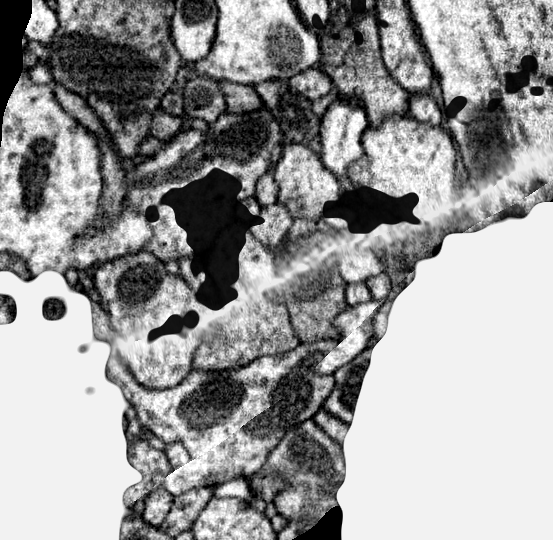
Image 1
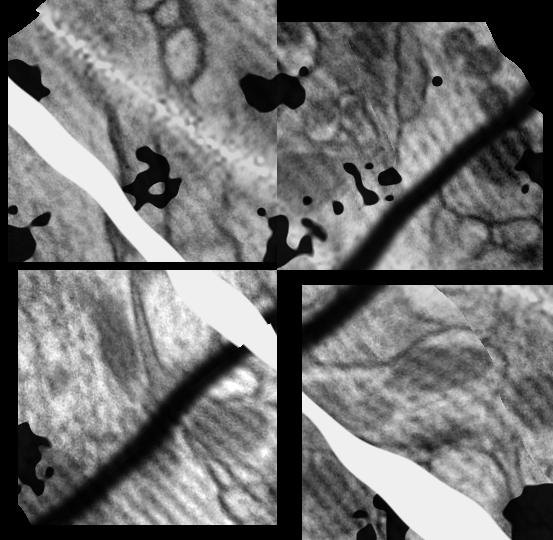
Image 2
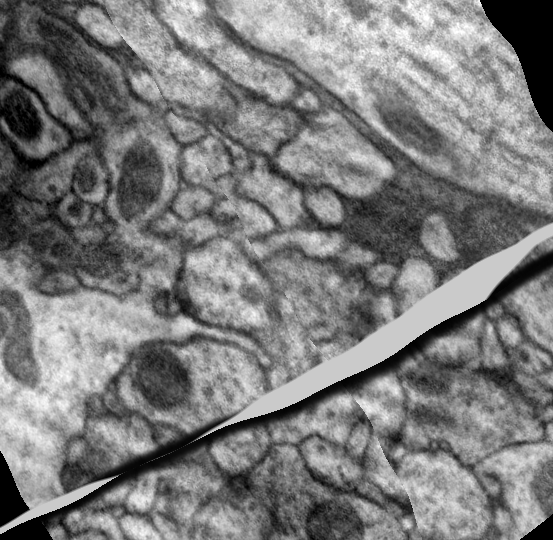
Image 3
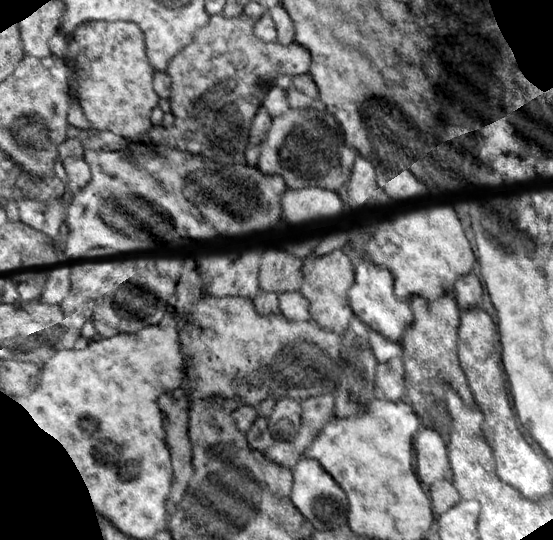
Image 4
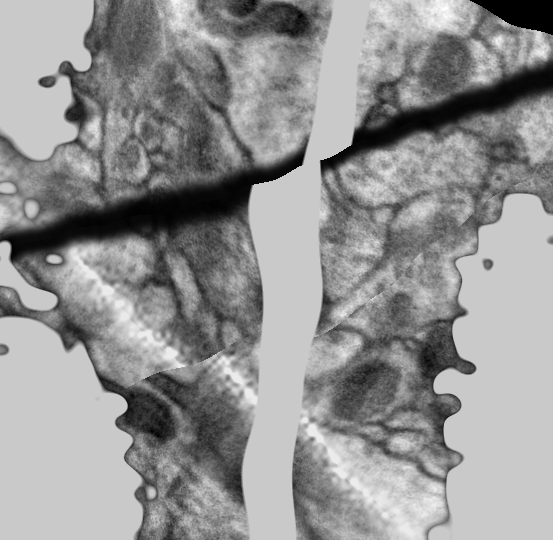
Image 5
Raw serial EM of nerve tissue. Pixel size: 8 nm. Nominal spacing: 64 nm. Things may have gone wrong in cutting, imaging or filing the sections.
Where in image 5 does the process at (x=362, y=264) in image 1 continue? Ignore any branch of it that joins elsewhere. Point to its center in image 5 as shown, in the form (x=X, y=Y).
(x=183, y=279)

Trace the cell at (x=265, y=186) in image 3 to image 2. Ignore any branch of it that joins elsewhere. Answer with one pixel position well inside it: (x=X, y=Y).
(x=260, y=237)

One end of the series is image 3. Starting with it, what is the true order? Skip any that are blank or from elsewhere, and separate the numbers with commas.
3, 5, 2, 4, 1

